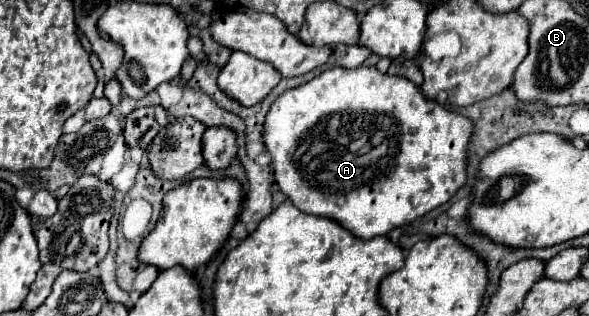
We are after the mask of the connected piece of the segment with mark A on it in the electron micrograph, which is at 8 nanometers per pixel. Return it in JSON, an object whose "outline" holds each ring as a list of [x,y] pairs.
{"outline":[[[330,67],[326,69],[322,75],[314,77],[312,81],[298,85],[294,89],[284,91],[270,107],[270,111],[266,113],[264,119],[264,129],[262,129],[262,139],[266,145],[266,153],[270,153],[272,157],[272,173],[274,173],[274,181],[278,185],[278,189],[302,211],[308,215],[318,215],[318,217],[328,217],[336,223],[340,223],[344,229],[348,229],[350,233],[354,233],[354,237],[360,239],[372,239],[378,235],[386,235],[388,231],[410,223],[422,215],[426,215],[428,211],[440,207],[442,203],[446,203],[464,183],[466,183],[466,141],[470,139],[474,125],[470,125],[470,121],[458,113],[450,113],[446,109],[442,109],[438,103],[428,101],[424,97],[424,93],[420,93],[420,89],[410,83],[404,77],[396,77],[396,75],[382,75],[376,67],[358,67],[358,69],[338,69],[338,67]]]}

